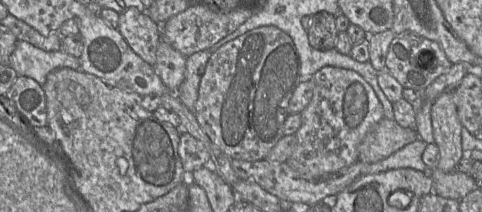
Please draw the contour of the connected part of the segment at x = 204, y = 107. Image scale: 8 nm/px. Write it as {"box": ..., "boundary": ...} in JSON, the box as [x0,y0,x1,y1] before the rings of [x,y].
{"box":[194,26,303,160],"boundary":[[[260,26],[218,48],[201,77],[194,115],[201,129],[230,159],[263,160],[283,137],[290,98],[303,81],[291,37],[276,26]]]}

